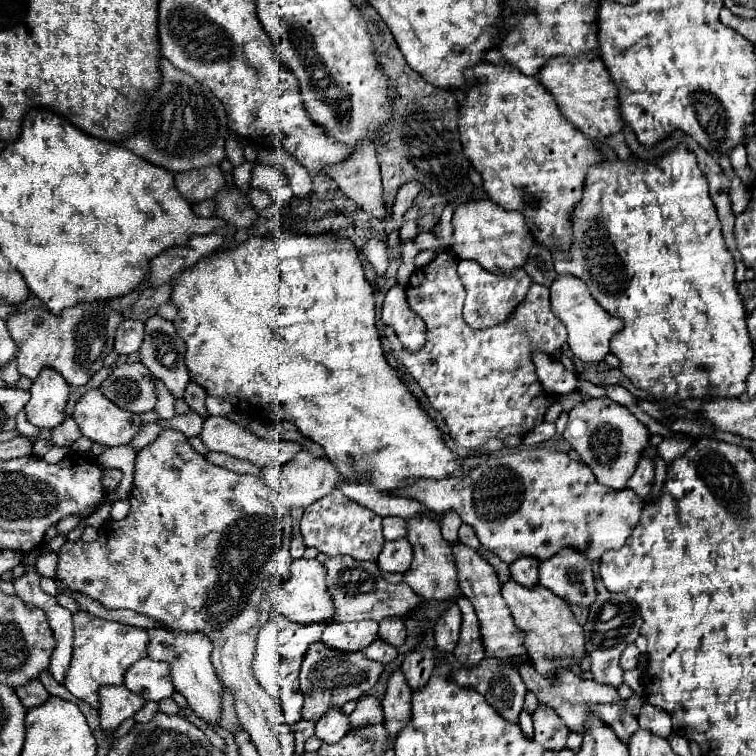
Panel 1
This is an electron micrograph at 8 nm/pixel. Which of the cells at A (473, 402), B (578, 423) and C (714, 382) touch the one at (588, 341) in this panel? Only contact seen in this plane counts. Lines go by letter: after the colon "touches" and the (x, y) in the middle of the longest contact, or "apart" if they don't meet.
A: touches (556, 316)
B: apart
C: touches (599, 304)

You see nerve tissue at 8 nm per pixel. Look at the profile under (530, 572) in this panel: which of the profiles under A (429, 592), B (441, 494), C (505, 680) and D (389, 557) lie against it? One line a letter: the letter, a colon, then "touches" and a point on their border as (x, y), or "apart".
A: apart
B: touches (527, 556)
C: apart
D: apart

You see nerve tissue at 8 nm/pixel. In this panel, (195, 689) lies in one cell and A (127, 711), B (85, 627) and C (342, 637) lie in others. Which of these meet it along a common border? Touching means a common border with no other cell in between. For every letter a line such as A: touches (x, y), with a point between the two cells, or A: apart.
A: apart
B: touches (148, 643)
C: apart

